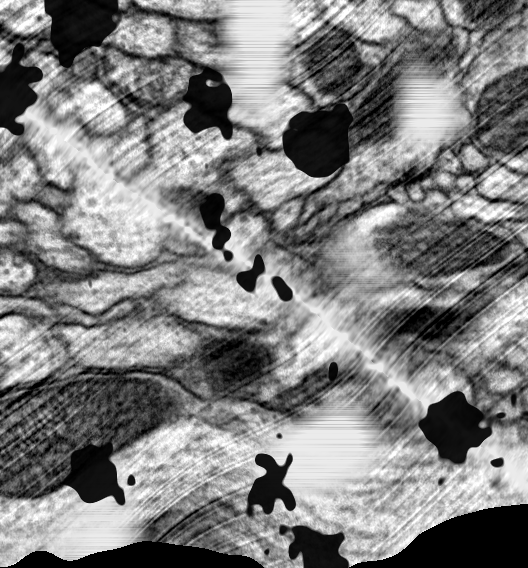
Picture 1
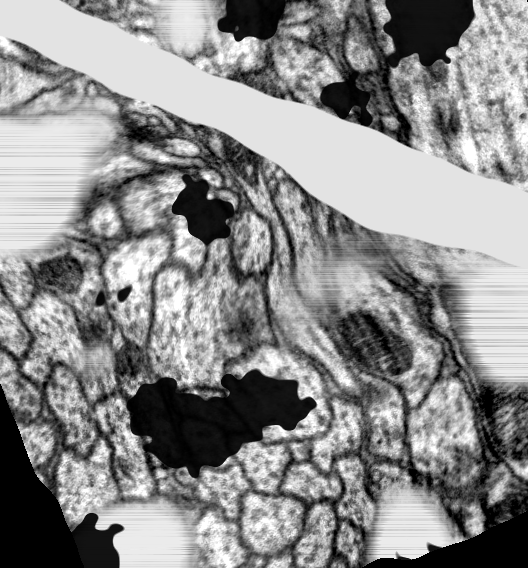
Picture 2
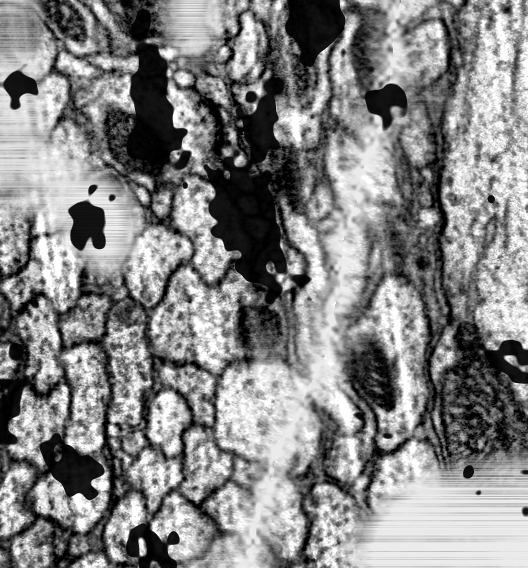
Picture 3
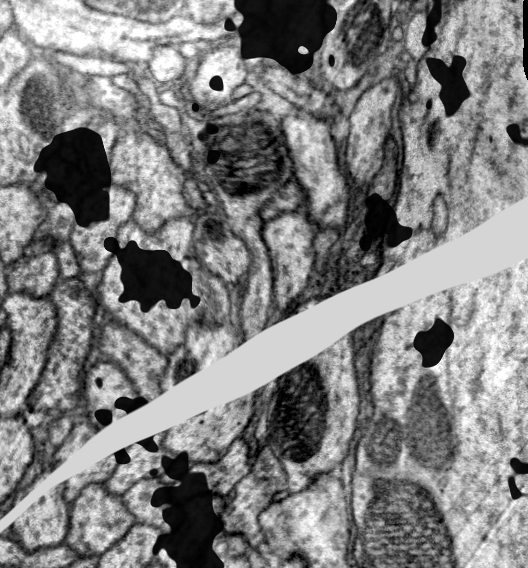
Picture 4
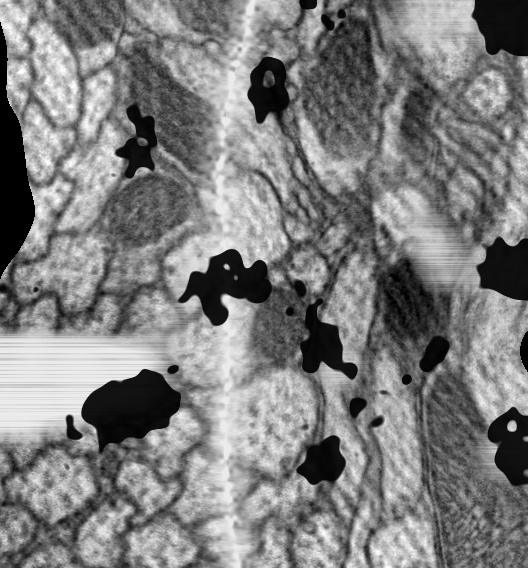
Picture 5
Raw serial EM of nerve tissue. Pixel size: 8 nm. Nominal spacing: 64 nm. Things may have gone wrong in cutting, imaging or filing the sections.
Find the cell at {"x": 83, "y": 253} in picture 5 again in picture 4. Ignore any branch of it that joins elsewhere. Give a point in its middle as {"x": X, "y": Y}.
{"x": 10, "y": 214}

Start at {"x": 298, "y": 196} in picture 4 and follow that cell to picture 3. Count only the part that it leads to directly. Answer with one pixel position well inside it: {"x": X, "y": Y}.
{"x": 320, "y": 205}

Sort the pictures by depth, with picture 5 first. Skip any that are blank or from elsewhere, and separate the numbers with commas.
5, 1, 3, 2, 4

